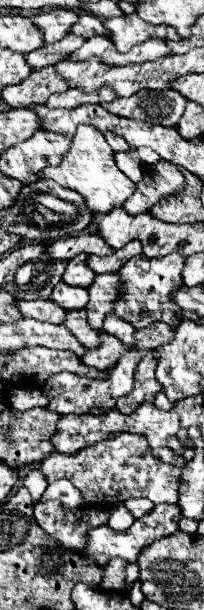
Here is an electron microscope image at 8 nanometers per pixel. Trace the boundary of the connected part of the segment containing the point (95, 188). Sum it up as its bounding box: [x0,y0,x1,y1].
[39,124,135,214]

